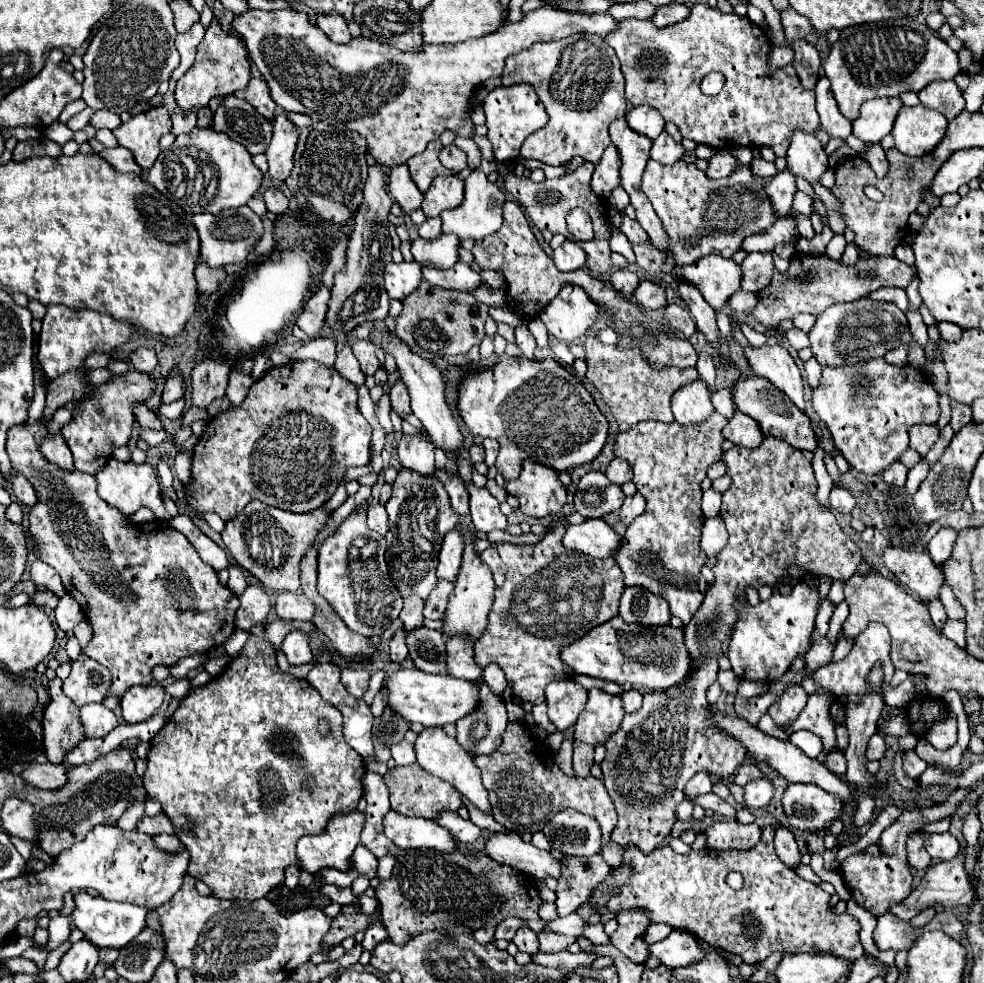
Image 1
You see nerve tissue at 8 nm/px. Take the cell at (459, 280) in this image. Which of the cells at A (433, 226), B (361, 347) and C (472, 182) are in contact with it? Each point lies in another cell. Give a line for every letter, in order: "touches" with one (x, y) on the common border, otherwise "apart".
A: apart
B: apart
C: apart

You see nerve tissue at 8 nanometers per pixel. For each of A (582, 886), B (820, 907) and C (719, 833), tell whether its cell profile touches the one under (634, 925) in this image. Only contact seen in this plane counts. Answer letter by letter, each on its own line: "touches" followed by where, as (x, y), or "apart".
A: apart
B: touches (628, 908)
C: apart

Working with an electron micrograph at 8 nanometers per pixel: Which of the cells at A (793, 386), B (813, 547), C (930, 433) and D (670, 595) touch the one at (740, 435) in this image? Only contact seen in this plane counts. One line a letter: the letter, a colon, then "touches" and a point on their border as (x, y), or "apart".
A: apart
B: touches (750, 448)
C: apart
D: touches (723, 428)

